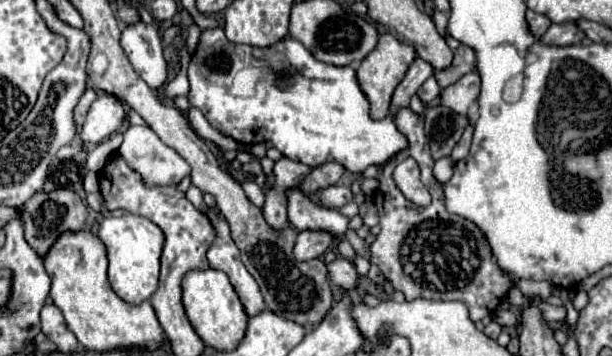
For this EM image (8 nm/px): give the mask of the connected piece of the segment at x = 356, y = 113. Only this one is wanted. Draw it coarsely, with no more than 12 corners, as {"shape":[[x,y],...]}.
{"shape":[[205,29],[189,99],[237,143],[361,173],[407,139],[369,117],[353,67],[285,37],[289,63],[231,93],[255,55]]}

